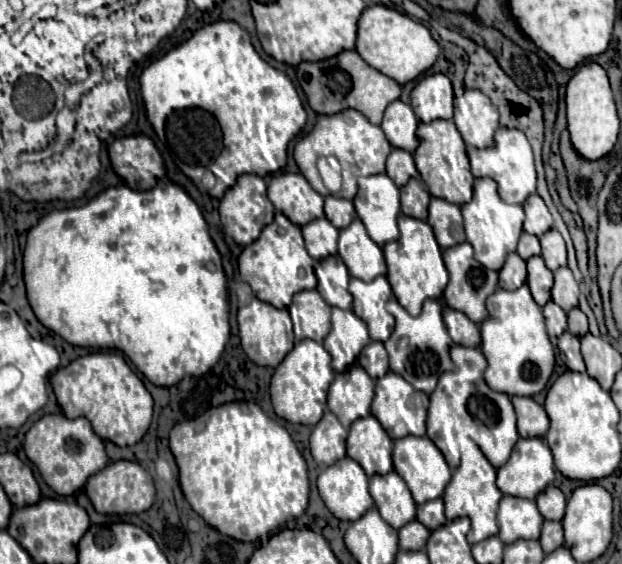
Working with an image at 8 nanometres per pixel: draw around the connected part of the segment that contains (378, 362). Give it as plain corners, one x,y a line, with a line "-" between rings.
370,341
358,355
358,363
372,379
380,379
388,371
388,353
380,341

